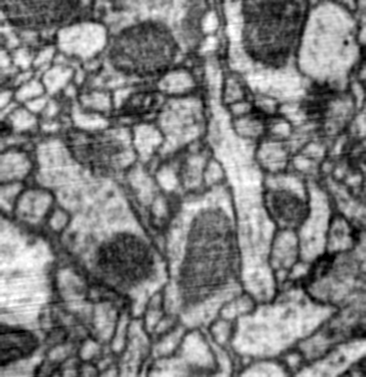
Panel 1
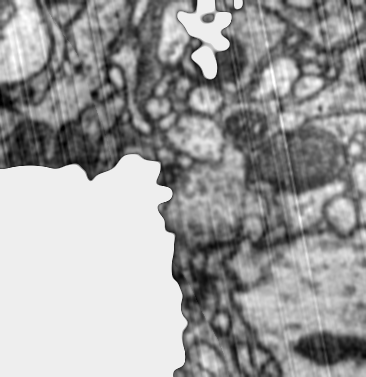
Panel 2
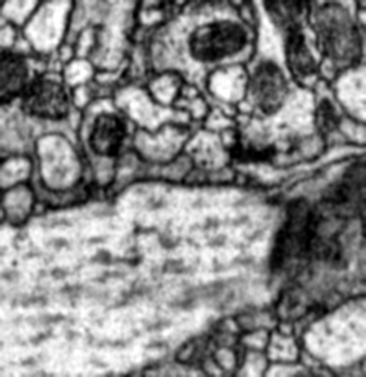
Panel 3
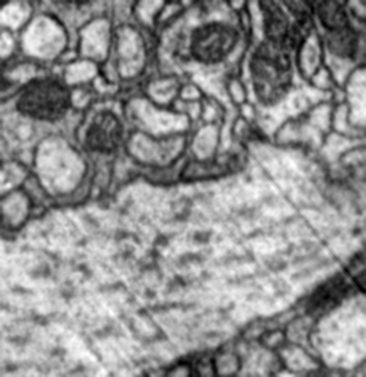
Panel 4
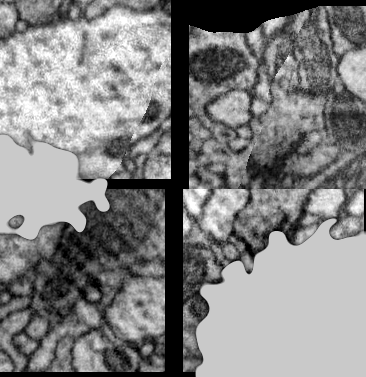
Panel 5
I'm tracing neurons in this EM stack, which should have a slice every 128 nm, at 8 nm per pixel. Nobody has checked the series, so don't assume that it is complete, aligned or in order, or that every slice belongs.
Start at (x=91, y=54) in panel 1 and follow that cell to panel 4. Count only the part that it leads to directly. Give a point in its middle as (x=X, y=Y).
(x=160, y=122)

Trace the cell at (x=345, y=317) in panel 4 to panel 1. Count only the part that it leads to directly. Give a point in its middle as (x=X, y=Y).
(x=270, y=330)

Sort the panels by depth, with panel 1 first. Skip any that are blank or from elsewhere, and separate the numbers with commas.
1, 2, 5, 3, 4

